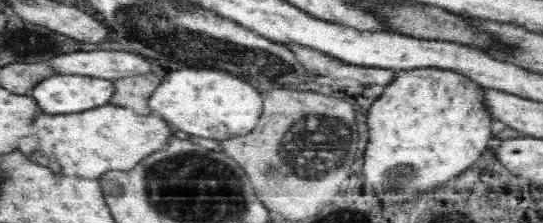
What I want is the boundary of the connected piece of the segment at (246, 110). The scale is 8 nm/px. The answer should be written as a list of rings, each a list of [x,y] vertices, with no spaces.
[[[213,69],[175,70],[162,79],[162,83],[150,96],[151,111],[159,113],[177,130],[190,137],[214,141],[242,137],[249,134],[257,123],[261,110],[261,94],[243,79]]]

